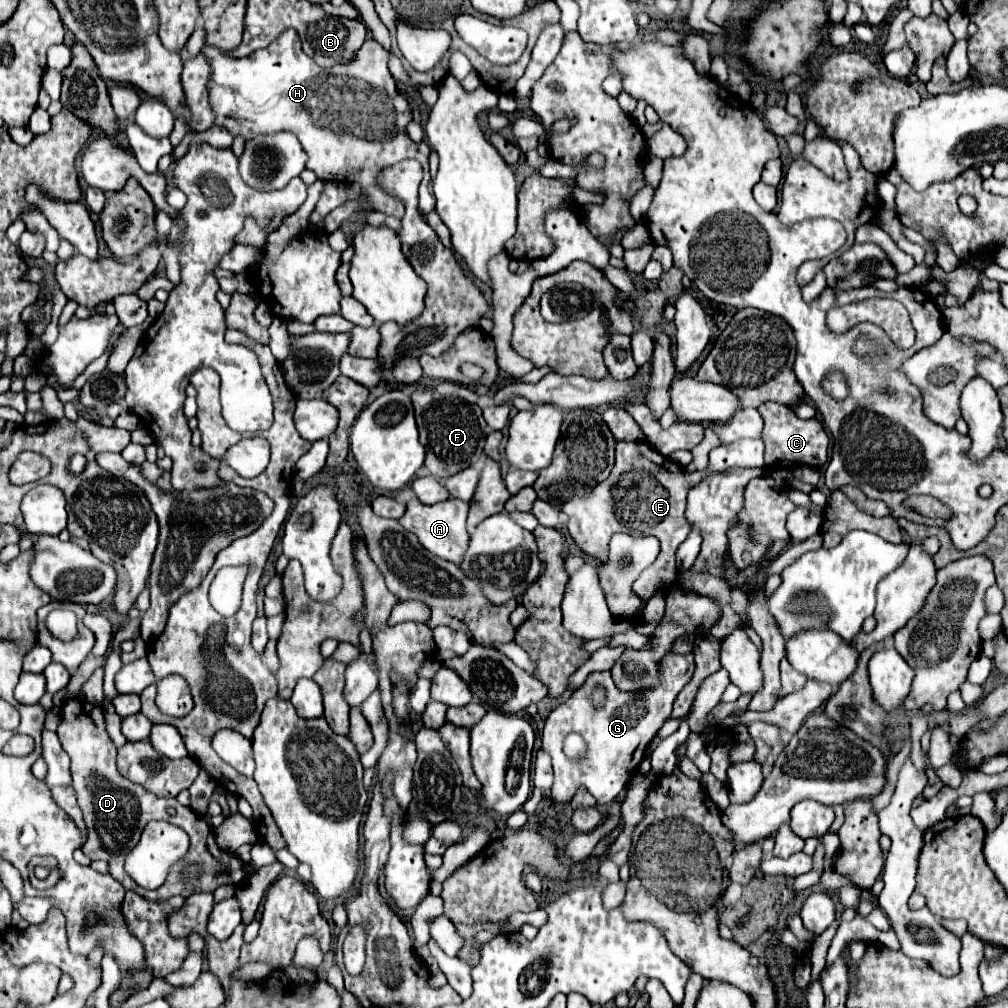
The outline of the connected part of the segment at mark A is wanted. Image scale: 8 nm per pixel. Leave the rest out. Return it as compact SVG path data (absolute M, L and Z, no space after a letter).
M413 497L407 501L407 511L399 519L399 523L403 525L403 529L415 533L419 537L419 543L427 551L431 551L433 555L437 555L441 559L457 563L463 559L463 553L467 551L467 541L469 541L469 535L465 529L467 509L469 509L469 505L465 501L453 499L453 497L443 503L435 503L435 505L425 505L417 497Z

